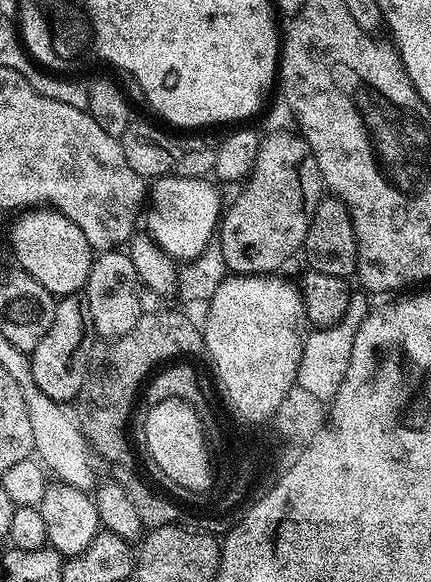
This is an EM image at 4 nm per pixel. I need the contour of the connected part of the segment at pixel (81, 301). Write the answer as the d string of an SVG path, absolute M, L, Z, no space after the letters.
M69 293L56 302L54 323L50 323L50 331L42 335L38 347L30 354L35 382L42 387L42 392L50 399L60 402L75 402L82 383L88 374L88 357L96 332L90 319L90 303L80 293Z

